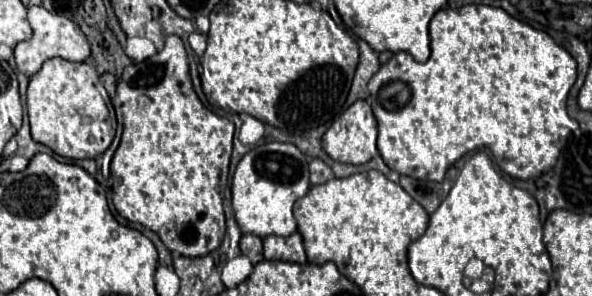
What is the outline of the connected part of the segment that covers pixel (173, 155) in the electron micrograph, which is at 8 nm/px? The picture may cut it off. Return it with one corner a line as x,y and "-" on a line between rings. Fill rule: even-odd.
170,35
164,49
154,57
128,65
118,81
114,103
122,105
124,115
122,141
110,163
112,201
114,207
118,205
118,213
132,223
152,229
168,251
176,251
184,257
202,257
218,249
226,233
220,179
228,179
235,125
206,109
194,93
182,39

